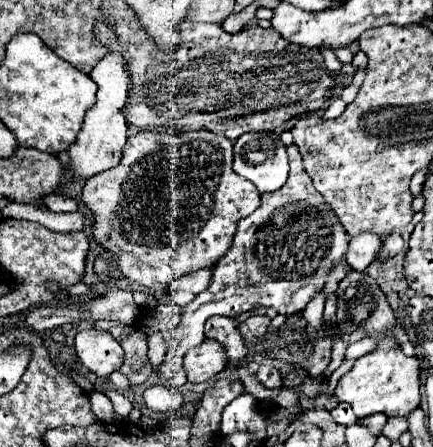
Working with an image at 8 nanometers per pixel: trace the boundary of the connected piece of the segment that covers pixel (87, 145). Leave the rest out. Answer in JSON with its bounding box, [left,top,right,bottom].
[69,22,131,180]

